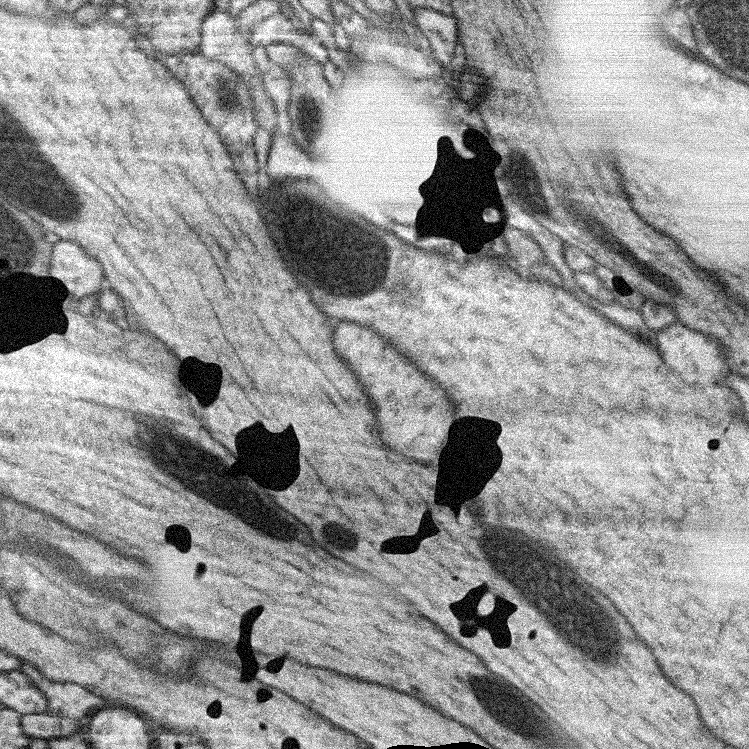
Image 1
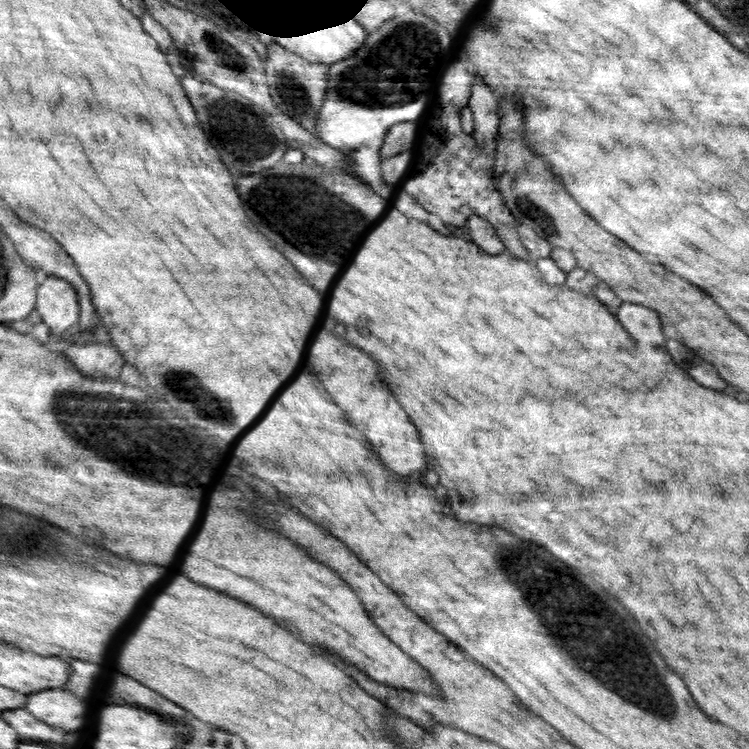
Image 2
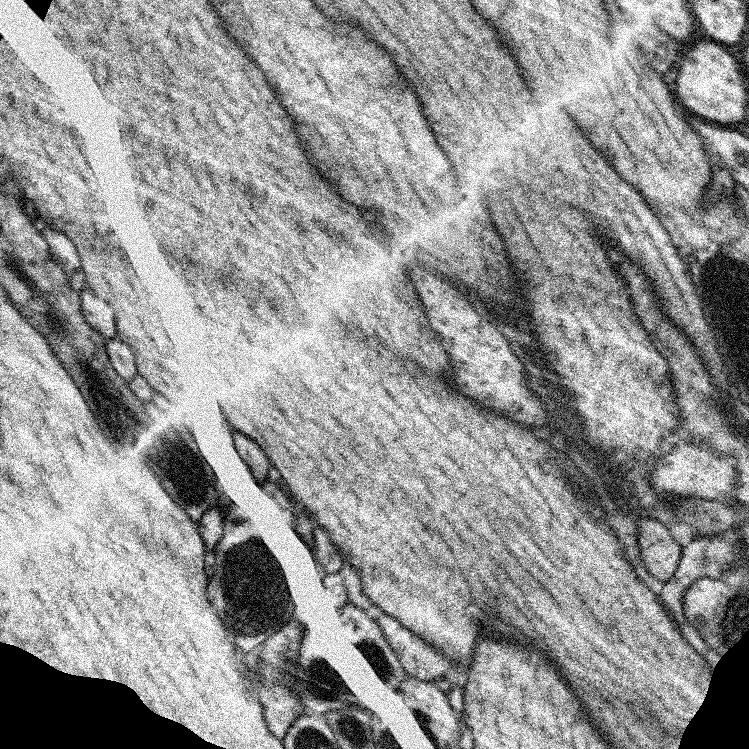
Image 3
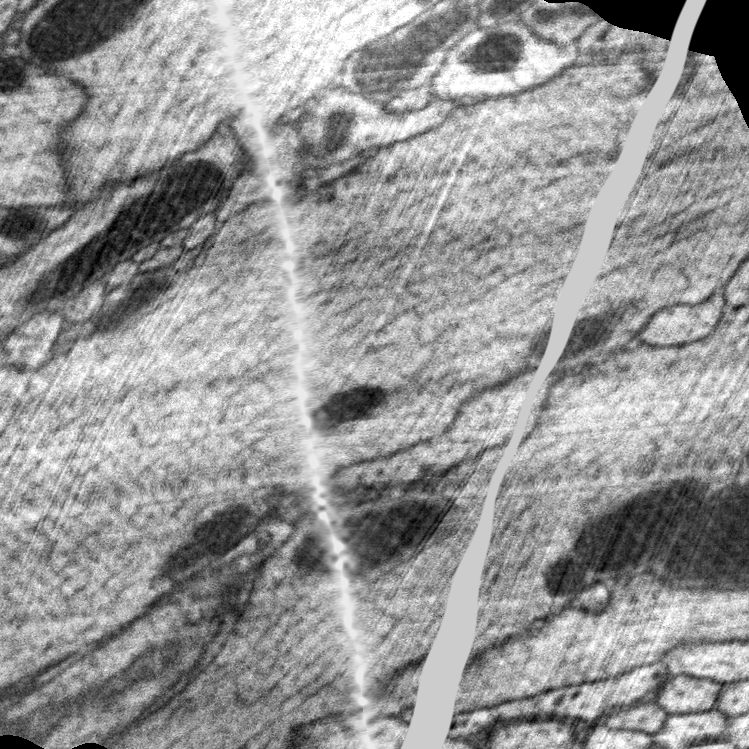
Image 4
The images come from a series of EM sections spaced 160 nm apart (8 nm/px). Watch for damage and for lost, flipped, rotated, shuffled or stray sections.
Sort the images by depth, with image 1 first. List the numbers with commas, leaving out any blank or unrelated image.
1, 2, 3, 4

